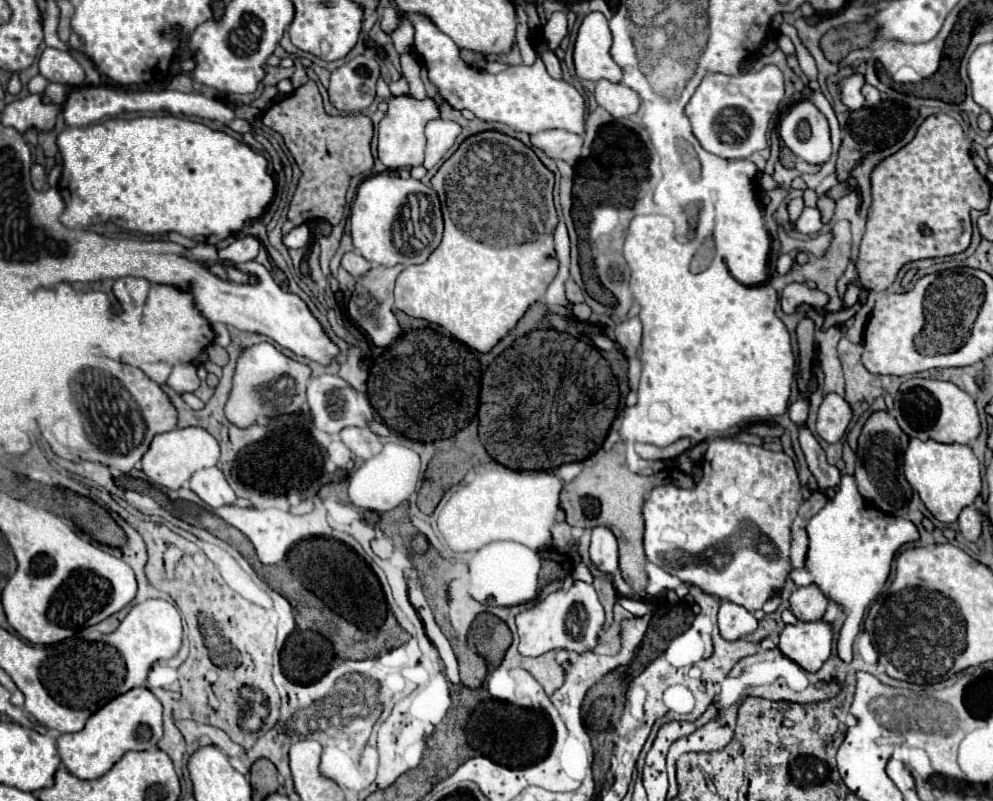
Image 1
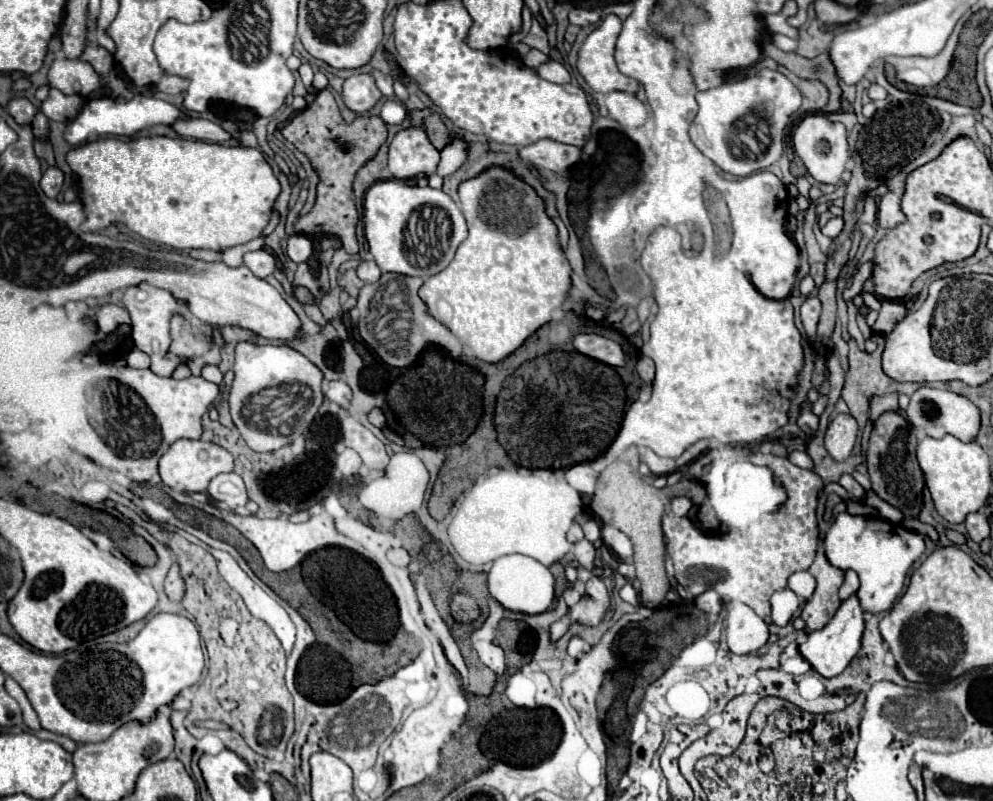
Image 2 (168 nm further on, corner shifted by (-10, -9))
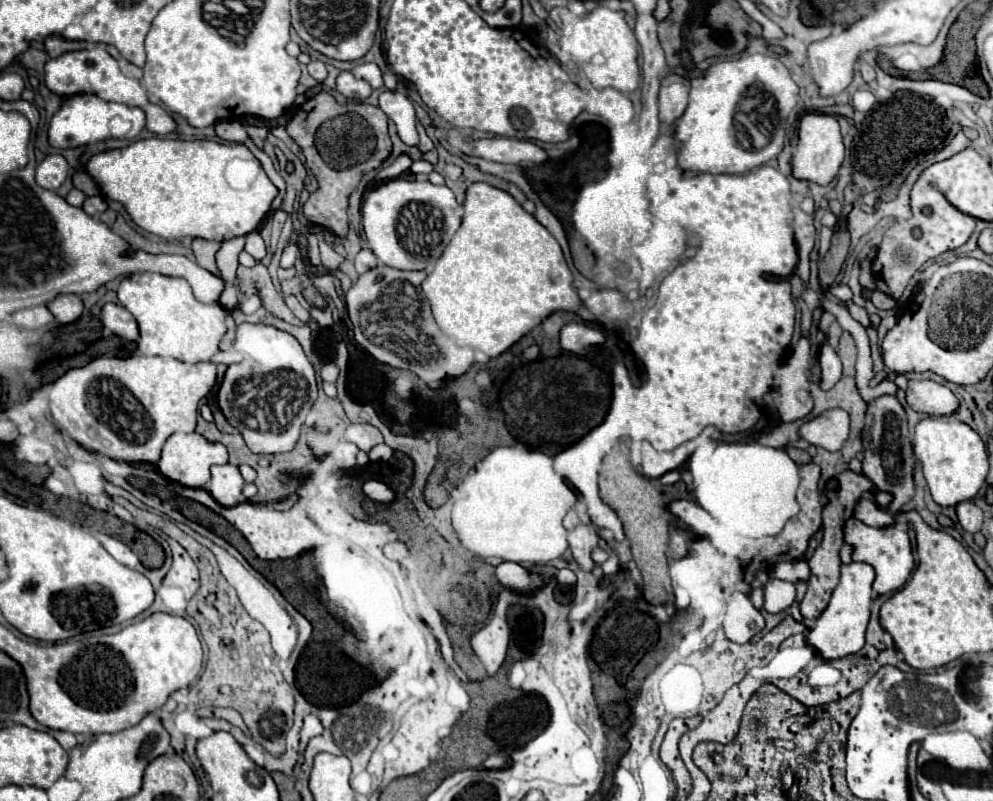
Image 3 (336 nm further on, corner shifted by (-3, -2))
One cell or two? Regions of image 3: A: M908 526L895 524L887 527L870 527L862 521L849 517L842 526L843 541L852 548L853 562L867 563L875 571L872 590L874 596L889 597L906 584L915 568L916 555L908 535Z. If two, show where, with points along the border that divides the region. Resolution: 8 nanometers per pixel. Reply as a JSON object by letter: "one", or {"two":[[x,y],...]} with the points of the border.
{"A":"one"}

